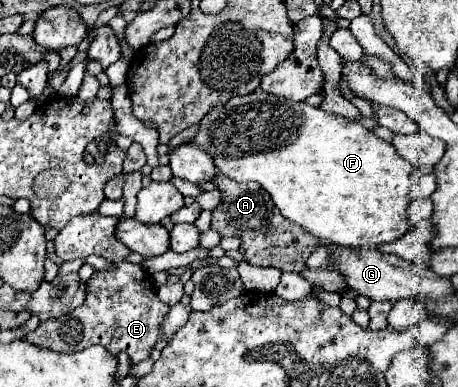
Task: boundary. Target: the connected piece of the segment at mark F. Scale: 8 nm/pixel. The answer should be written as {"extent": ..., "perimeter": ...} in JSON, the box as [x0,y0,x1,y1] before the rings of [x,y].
{"extent":[192,89,412,249],"perimeter":[[[256,89],[256,93],[246,97],[236,95],[226,105],[212,109],[200,121],[200,131],[192,143],[202,147],[226,177],[260,183],[262,189],[270,193],[280,213],[302,225],[308,233],[318,237],[320,243],[376,249],[376,245],[392,243],[410,231],[406,211],[410,203],[408,191],[412,167],[398,157],[390,143],[378,139],[358,121],[326,113],[324,109],[306,103],[292,103]]]}

